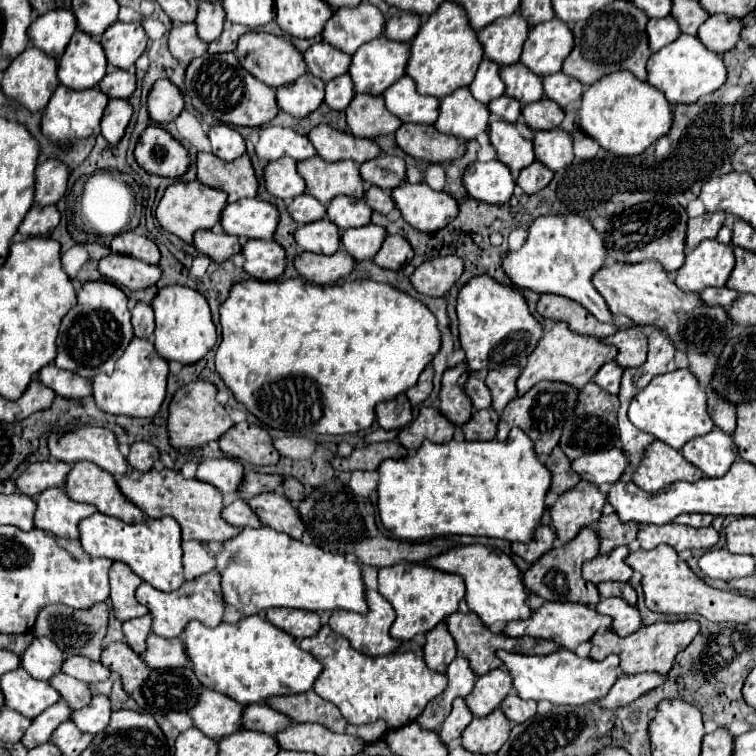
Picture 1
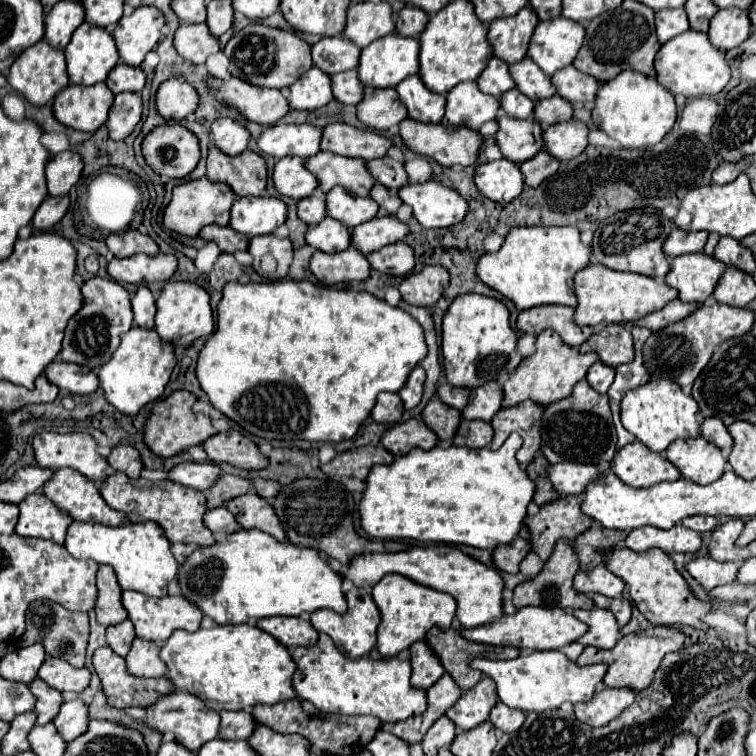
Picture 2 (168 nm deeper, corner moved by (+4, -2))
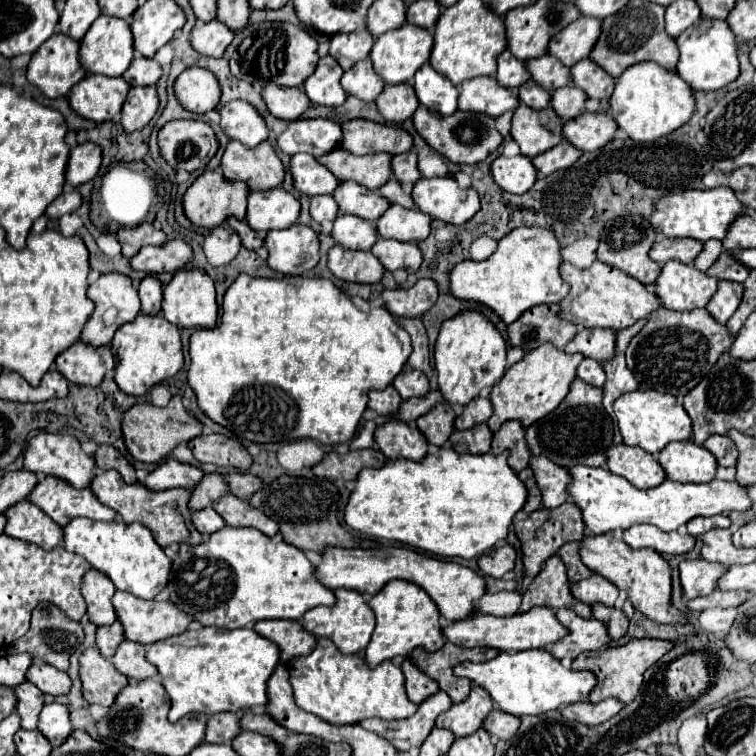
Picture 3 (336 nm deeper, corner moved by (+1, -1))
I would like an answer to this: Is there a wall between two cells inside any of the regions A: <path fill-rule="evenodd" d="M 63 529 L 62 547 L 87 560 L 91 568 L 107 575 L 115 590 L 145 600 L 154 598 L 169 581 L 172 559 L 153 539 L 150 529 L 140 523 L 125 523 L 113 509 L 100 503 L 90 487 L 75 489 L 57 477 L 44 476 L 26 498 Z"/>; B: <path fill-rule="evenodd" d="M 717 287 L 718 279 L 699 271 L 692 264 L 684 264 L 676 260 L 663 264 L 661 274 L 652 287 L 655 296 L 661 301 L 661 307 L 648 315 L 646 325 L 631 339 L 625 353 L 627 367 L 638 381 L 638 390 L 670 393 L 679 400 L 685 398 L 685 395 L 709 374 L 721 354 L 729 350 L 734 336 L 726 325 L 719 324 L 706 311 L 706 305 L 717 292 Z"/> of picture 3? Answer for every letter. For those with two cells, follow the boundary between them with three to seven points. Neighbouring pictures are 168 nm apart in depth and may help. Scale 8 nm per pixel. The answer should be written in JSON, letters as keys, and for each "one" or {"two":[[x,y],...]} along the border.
{"A":{"two":[[118,519],[101,521],[78,516],[72,518],[62,528]]},"B":{"two":[[661,306],[670,310],[705,308]]}}

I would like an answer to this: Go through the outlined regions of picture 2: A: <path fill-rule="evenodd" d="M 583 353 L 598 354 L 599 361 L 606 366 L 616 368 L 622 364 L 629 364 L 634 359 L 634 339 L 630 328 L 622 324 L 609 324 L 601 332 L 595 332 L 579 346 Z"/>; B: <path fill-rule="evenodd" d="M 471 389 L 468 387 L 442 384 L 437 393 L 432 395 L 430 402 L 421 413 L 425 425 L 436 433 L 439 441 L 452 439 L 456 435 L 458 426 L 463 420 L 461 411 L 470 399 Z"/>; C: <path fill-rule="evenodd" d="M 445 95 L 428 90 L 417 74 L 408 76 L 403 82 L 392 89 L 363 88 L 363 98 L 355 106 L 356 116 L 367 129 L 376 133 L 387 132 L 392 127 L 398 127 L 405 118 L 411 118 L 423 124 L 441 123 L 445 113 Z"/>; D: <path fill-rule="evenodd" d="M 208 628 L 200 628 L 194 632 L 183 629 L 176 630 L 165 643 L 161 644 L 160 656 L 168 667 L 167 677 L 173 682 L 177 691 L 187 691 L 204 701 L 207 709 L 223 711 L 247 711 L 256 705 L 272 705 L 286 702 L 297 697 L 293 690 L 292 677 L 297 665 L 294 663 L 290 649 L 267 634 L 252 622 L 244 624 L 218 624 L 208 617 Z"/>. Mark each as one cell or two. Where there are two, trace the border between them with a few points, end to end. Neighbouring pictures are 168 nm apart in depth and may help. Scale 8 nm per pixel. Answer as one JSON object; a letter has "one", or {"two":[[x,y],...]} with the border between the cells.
{"A":"one","B":{"two":[[437,393],[445,404],[455,407],[460,411]]},"C":{"two":[[395,88],[397,98],[405,108],[407,116]]},"D":"one"}

